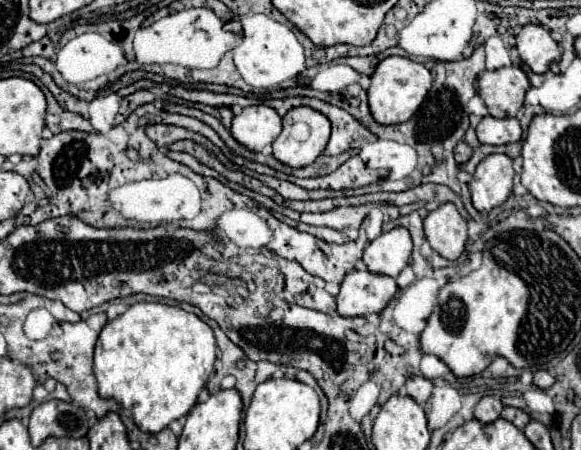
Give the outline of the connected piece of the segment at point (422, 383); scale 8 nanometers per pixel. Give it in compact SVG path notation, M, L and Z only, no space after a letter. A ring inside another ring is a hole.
M410 376L406 382L408 396L412 396L418 404L424 404L430 398L432 388L434 388L434 384L424 376Z

